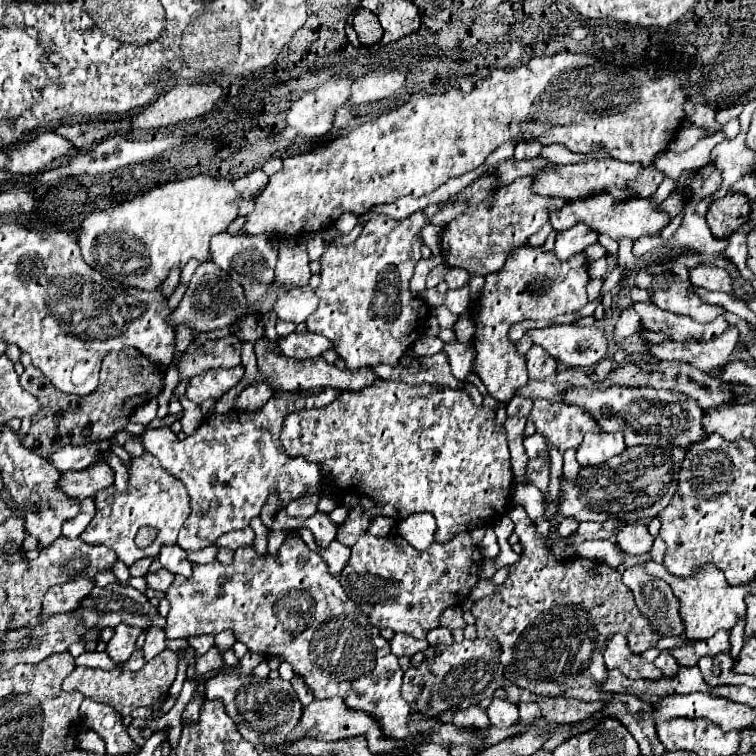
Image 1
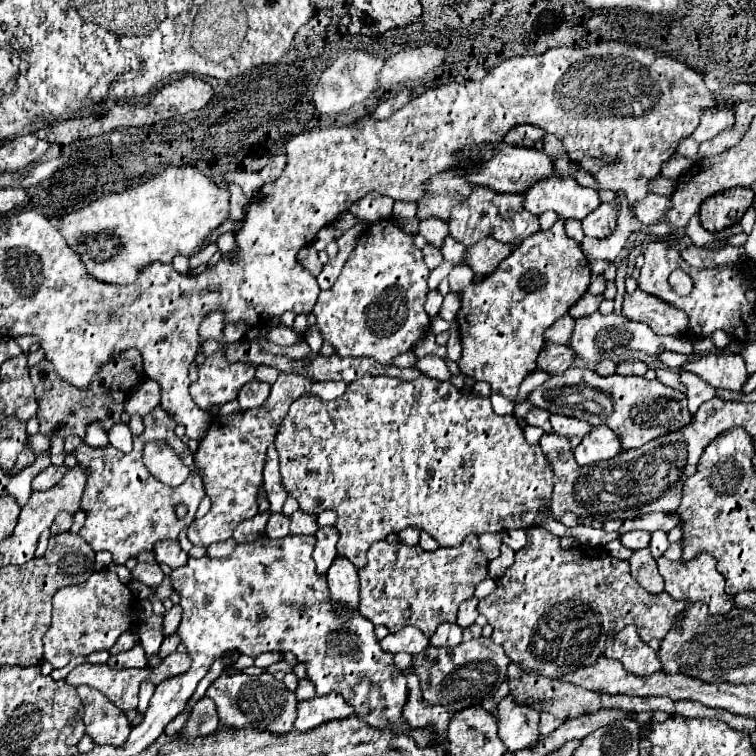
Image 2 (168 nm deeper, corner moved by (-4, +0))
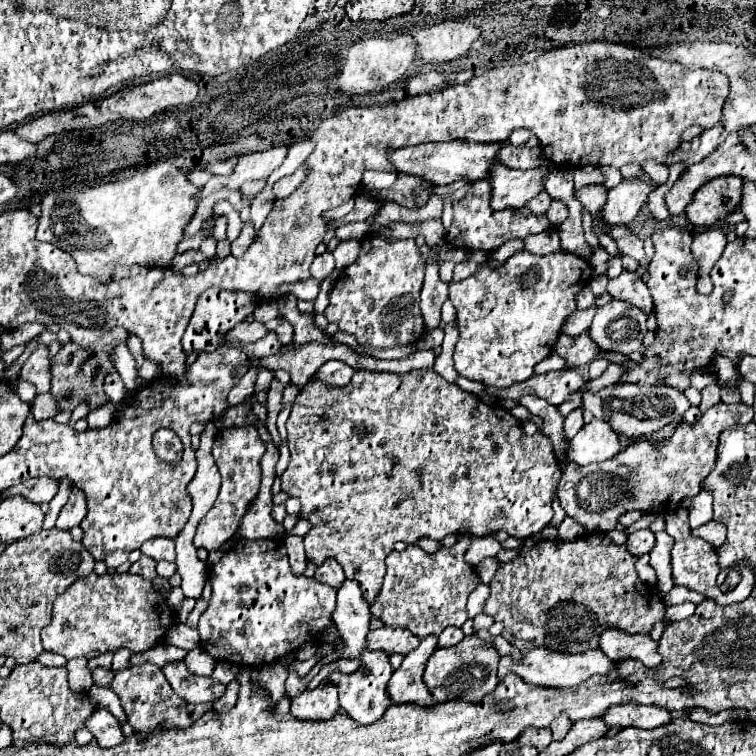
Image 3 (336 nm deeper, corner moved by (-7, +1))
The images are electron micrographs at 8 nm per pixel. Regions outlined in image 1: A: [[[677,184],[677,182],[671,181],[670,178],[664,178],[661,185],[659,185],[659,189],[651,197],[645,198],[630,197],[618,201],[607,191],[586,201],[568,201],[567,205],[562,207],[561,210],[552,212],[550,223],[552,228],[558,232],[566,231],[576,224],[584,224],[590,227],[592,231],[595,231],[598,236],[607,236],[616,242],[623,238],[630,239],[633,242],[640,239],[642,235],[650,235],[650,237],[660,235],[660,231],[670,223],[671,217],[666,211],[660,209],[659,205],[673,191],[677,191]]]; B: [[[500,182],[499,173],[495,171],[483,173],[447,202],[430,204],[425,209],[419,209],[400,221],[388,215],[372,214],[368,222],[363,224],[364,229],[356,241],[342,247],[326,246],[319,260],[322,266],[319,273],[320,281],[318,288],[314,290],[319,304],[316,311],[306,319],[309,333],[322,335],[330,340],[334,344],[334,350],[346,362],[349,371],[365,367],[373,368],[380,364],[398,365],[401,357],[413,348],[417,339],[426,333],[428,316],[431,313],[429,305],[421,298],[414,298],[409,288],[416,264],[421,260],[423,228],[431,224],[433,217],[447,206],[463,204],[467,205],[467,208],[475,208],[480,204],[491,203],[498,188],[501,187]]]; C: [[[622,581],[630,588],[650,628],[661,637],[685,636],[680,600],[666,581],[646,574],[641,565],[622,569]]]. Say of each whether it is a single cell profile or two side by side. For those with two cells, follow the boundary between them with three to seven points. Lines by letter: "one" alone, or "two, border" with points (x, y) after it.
A: one
B: one
C: one

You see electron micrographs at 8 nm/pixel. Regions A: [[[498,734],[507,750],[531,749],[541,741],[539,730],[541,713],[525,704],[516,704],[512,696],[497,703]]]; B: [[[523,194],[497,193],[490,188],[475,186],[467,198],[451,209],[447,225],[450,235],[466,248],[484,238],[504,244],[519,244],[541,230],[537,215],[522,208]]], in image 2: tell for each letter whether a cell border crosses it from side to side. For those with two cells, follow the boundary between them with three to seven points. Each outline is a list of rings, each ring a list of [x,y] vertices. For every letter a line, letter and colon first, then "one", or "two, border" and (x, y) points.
A: one
B: one

